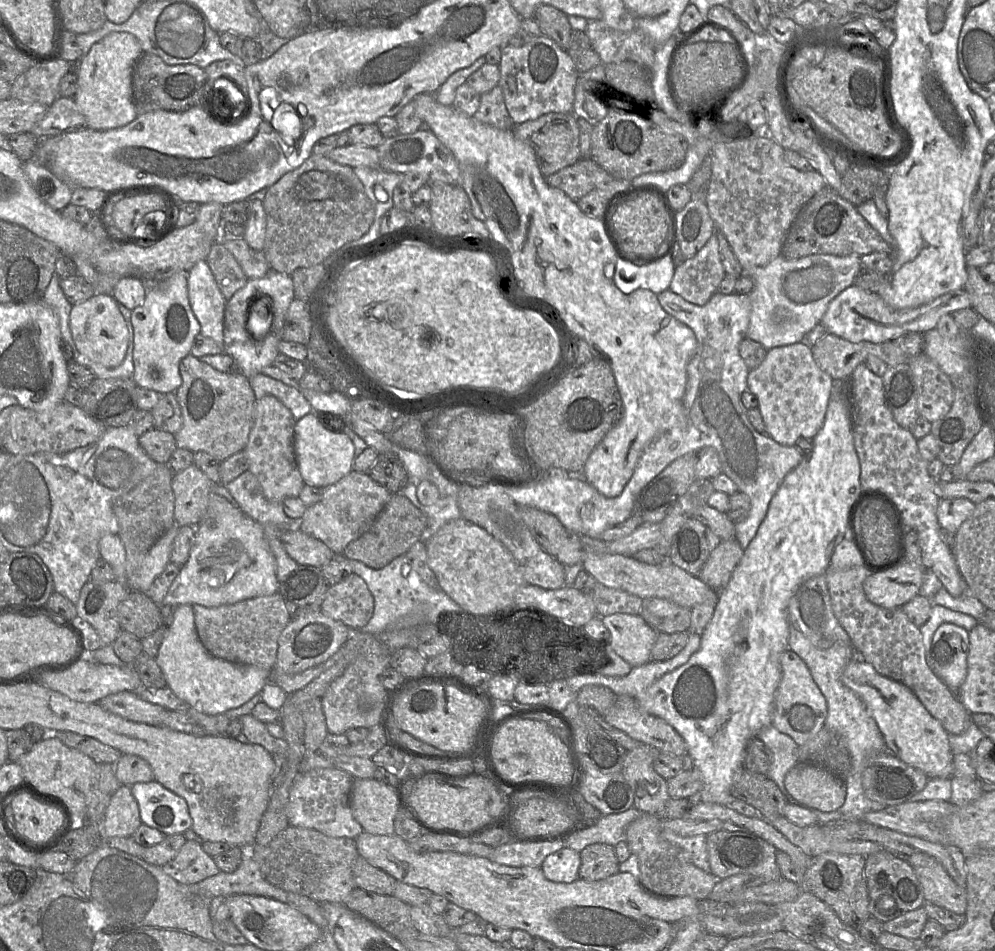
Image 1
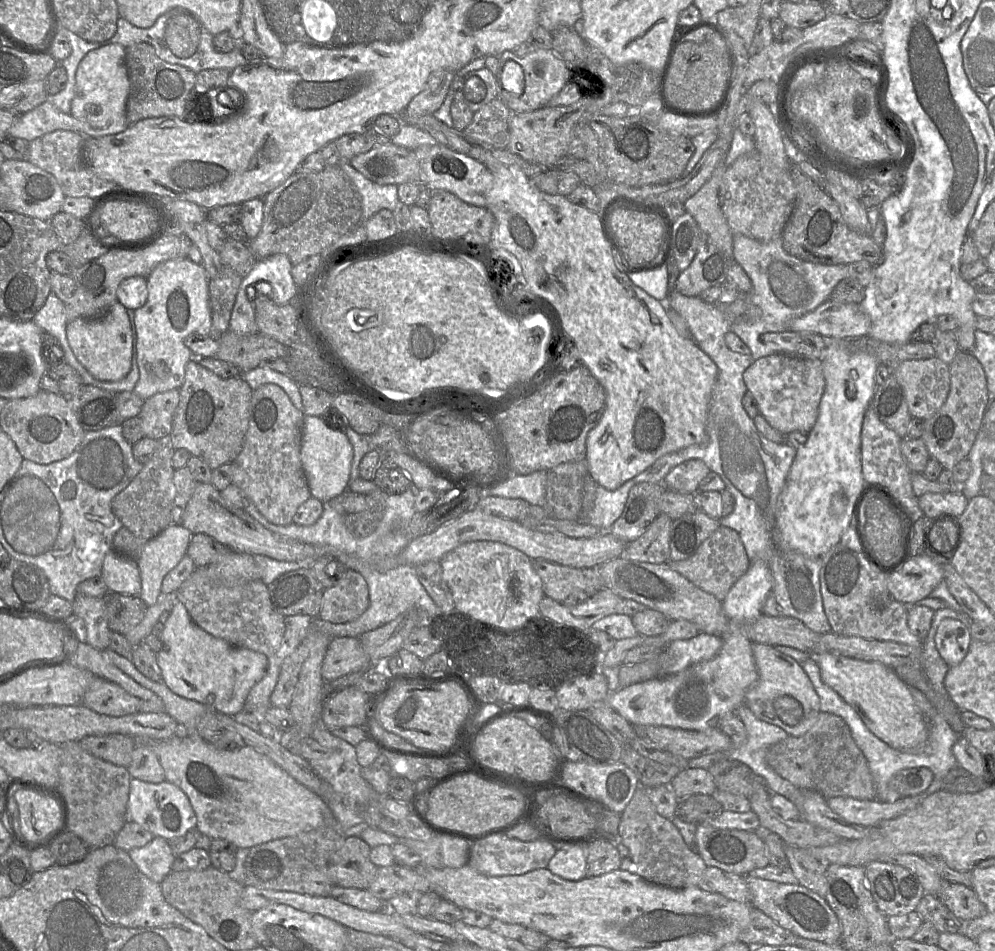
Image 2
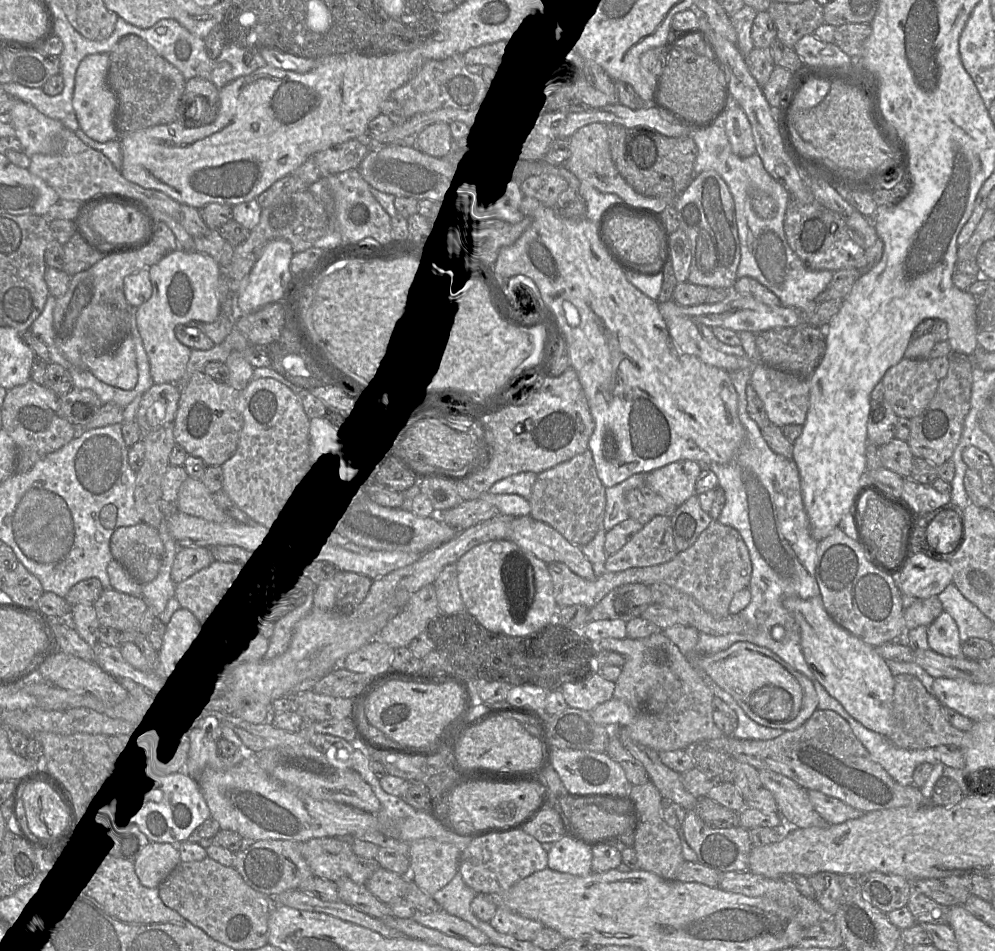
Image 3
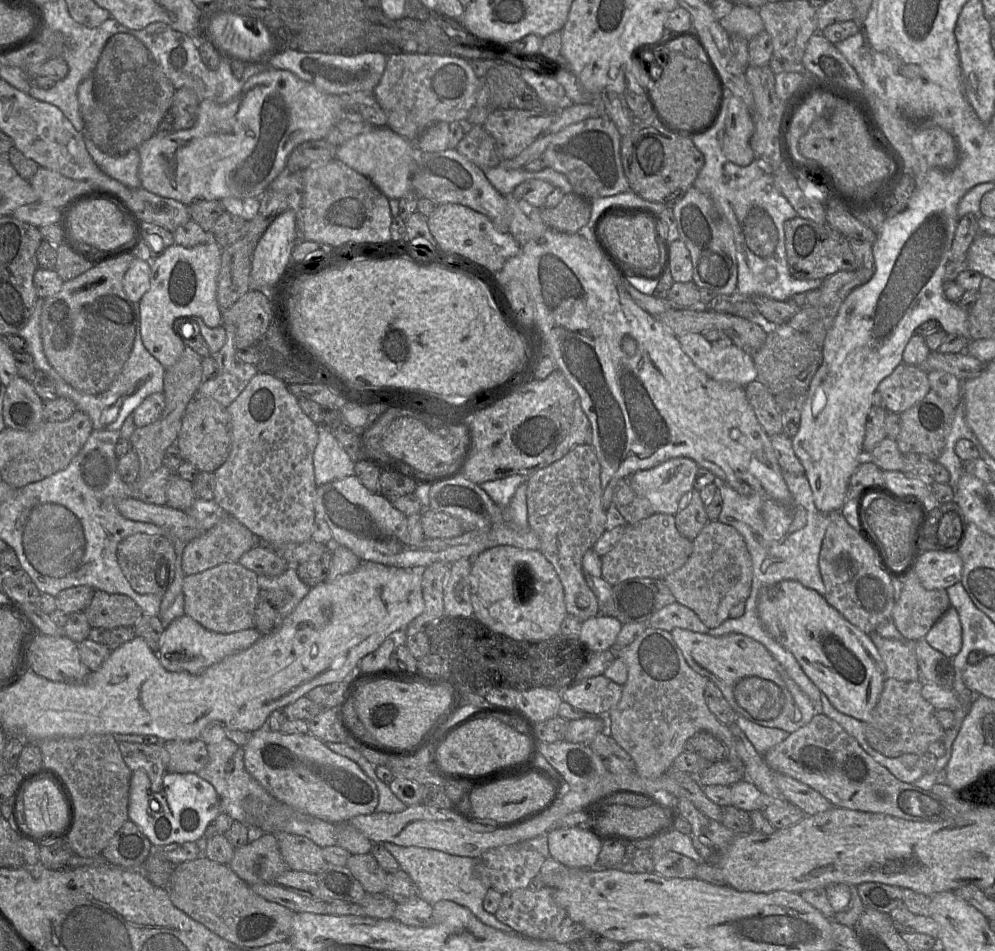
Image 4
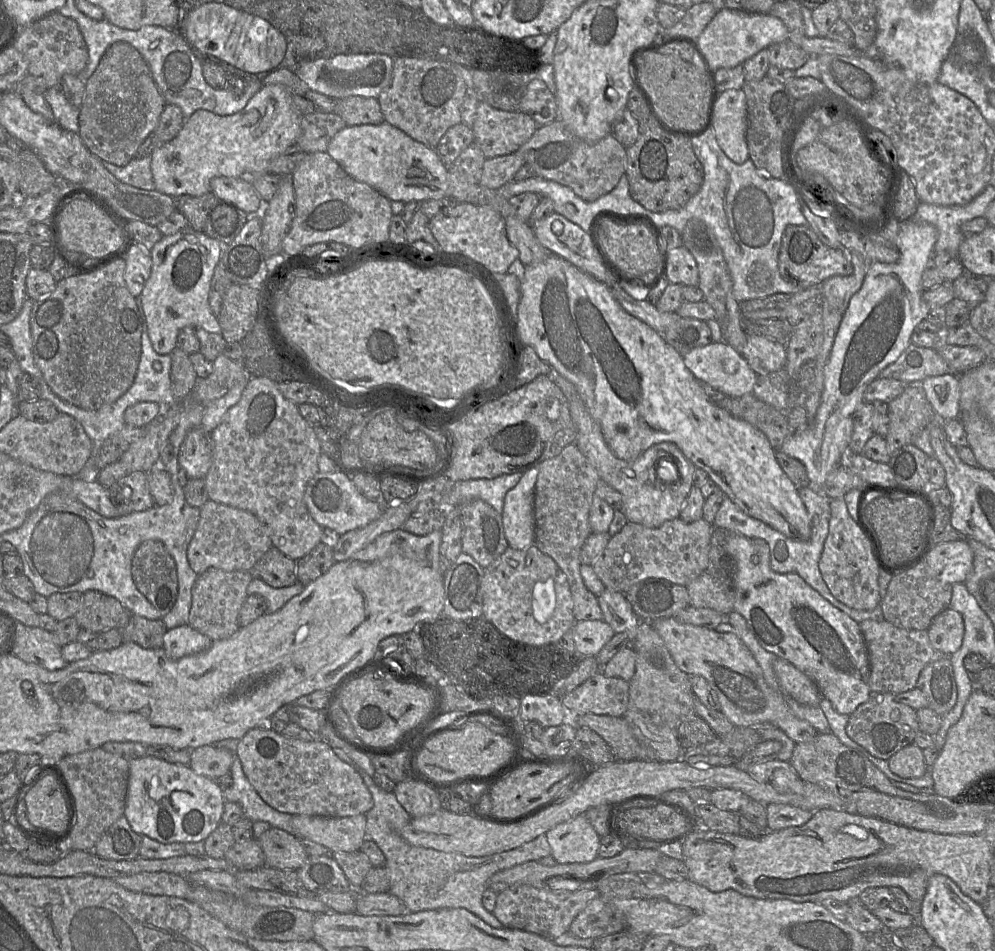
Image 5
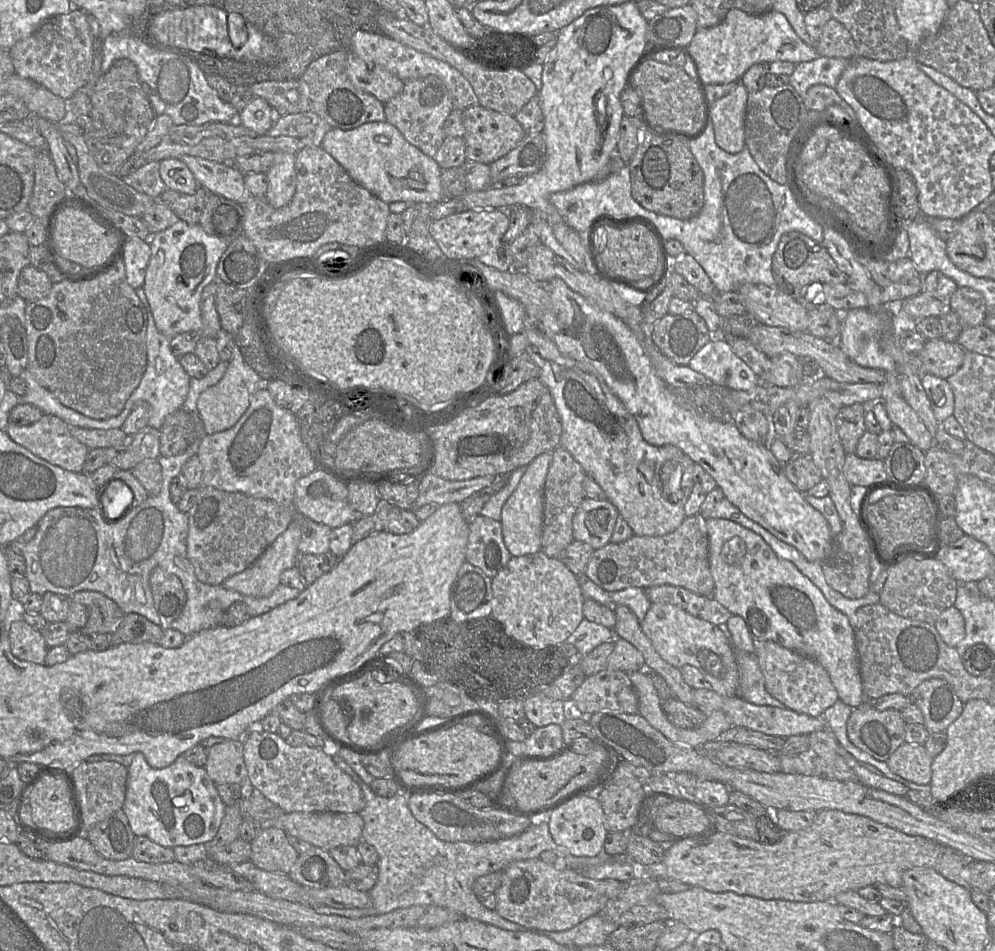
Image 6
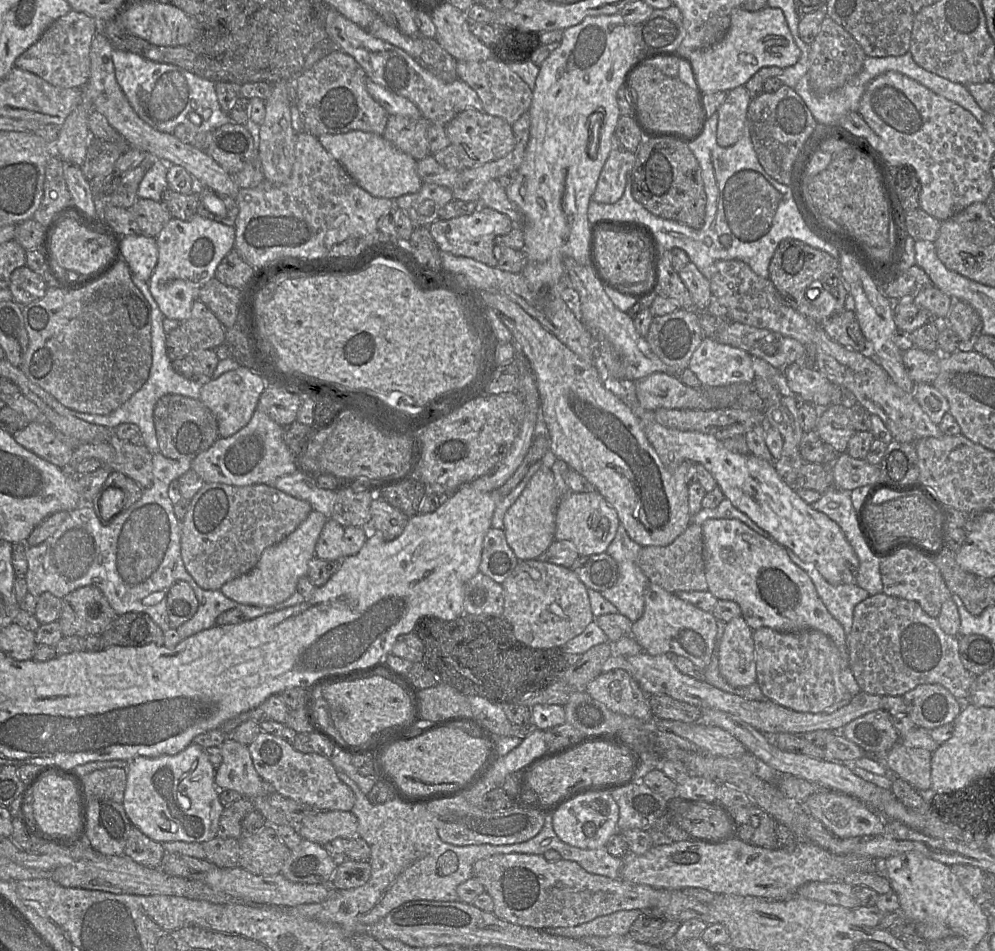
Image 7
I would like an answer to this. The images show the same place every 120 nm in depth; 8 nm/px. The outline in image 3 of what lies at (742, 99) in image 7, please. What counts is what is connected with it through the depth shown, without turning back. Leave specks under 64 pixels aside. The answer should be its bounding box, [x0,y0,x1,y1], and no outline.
[722,99,756,157]

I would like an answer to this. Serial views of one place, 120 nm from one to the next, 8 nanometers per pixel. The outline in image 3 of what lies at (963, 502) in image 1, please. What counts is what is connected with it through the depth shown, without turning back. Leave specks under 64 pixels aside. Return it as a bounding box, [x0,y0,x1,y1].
[901,477,951,513]

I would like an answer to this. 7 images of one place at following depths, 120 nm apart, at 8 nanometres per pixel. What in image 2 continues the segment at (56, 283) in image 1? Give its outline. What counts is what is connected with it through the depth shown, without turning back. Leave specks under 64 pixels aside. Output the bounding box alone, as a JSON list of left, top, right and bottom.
[31,292,70,350]

